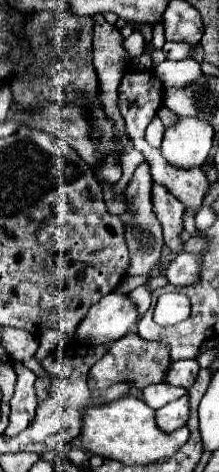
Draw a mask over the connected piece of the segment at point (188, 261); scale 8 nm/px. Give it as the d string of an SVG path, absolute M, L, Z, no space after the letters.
M182 253L176 255L164 269L164 275L168 281L176 287L188 287L198 283L198 267L200 267L200 255L196 253Z

